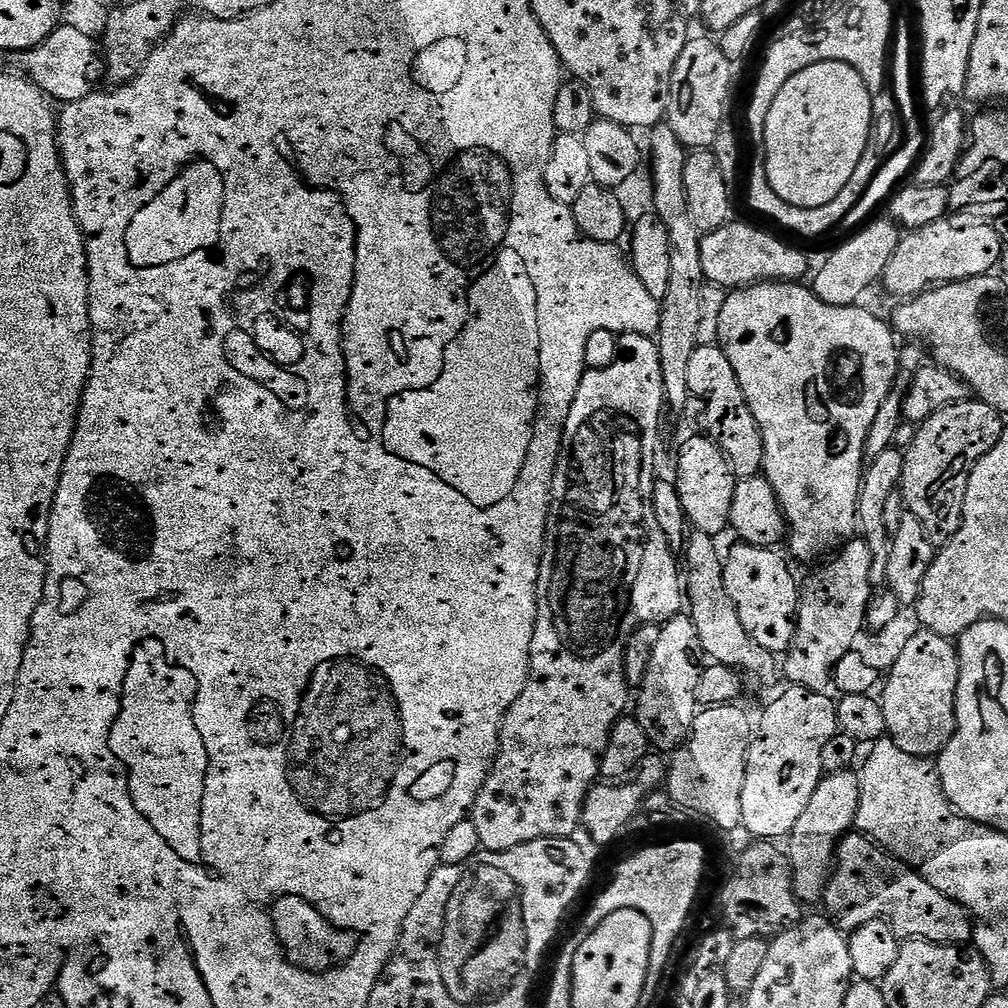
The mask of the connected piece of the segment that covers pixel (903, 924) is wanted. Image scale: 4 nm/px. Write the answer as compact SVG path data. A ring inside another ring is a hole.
M845 835L835 849L834 867L822 897L822 904L841 925L855 926L883 918L900 938L953 946L967 945L973 939L972 916L957 900L951 900L942 890L930 886L916 869L885 852L867 836L852 835Z

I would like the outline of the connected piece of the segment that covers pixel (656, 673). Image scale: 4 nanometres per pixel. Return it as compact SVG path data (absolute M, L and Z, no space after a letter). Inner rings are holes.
M672 614L660 624L658 642L650 654L646 674L638 686L640 697L635 697L634 715L649 741L676 746L687 737L698 711L696 691L702 671L702 653L698 642L698 630L694 630L691 615Z

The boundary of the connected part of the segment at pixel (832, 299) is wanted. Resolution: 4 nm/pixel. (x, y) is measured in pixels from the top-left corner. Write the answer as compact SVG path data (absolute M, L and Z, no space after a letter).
M891 219L876 220L868 224L857 236L849 238L845 244L840 244L824 260L824 265L816 272L816 277L810 281L810 287L817 298L830 306L847 308L855 305L856 300L872 283L879 281L884 275L886 262L894 254L898 246L901 229Z

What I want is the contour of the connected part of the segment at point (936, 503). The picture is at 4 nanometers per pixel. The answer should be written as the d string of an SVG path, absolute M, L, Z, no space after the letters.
M969 398L938 410L915 429L916 437L904 452L902 492L904 488L904 500L908 503L907 511L915 516L918 522L922 522L922 526L933 541L947 542L960 529L960 508L964 504L968 471L980 457L985 456L993 448L998 438L1005 432L1006 424L1000 420L1003 420L1001 413L996 409L979 398Z

